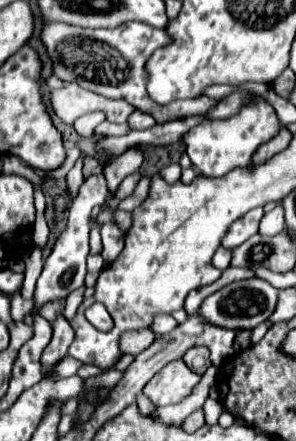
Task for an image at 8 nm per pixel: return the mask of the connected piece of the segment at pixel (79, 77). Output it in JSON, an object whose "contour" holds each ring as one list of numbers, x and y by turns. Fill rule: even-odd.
{"contour":[[47,23,41,35,47,53,53,61,53,71,67,83,79,83,81,87,99,93,107,99,123,99,135,109,149,113,157,123,175,121,183,115,197,115,211,111,219,101,211,97,195,97,189,101,173,101,169,105,157,105,147,93,149,73,145,69,155,49,169,45,173,39,167,29,155,29,143,23,127,23,117,29,83,29,67,23]]}

